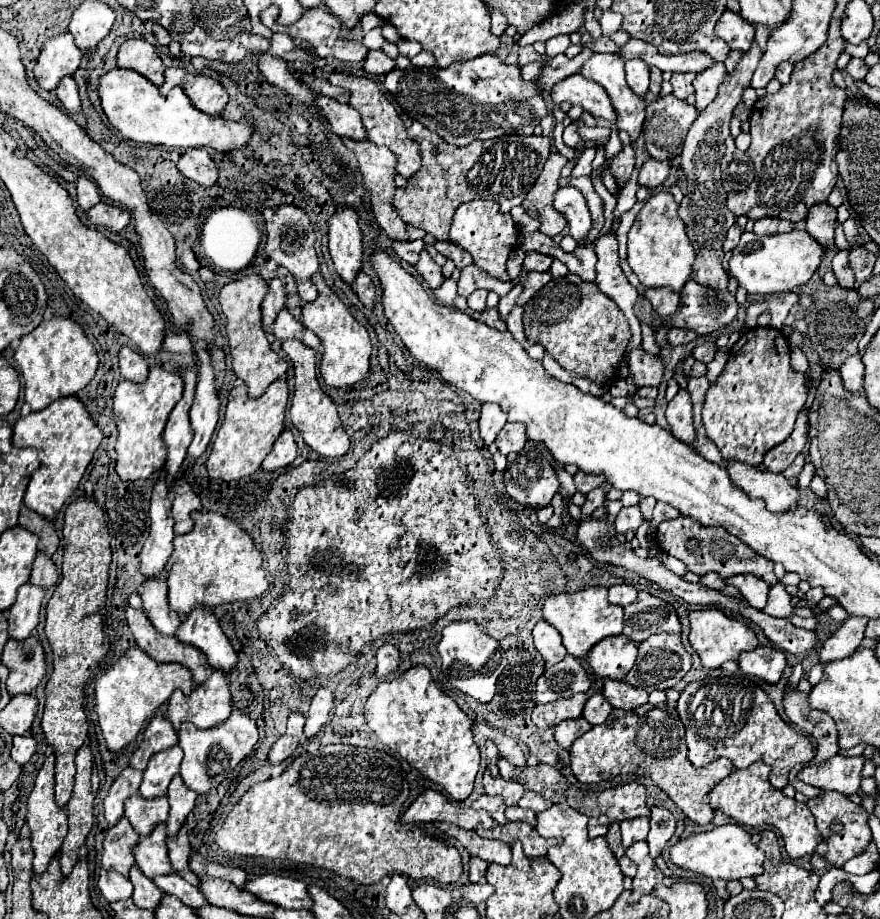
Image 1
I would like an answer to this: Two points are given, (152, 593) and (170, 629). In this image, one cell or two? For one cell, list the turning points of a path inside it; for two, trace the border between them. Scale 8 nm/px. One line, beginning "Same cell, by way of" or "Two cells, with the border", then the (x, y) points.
Same cell, by way of (155, 611)

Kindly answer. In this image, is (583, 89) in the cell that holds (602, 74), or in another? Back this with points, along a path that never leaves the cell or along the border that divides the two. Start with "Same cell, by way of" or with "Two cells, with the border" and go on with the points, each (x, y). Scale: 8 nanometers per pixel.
Two cells, with the border (580, 73), (586, 79), (595, 81), (603, 87), (603, 90), (606, 90), (614, 106), (614, 111), (616, 111), (616, 122), (612, 126)

